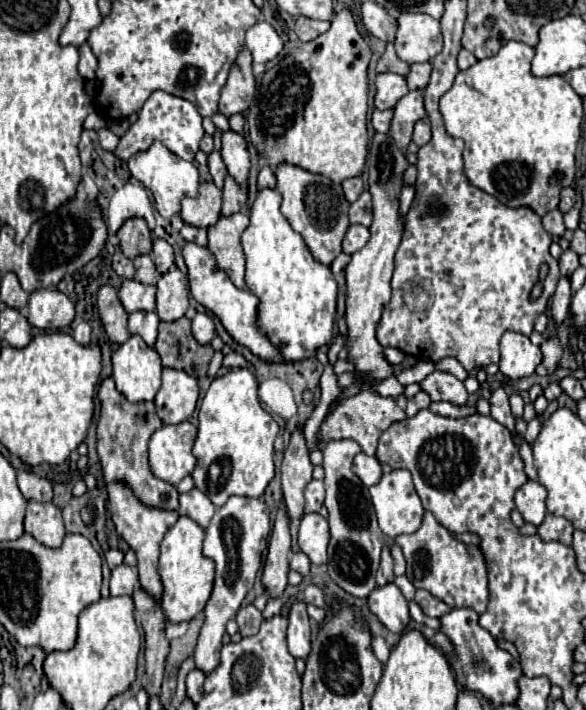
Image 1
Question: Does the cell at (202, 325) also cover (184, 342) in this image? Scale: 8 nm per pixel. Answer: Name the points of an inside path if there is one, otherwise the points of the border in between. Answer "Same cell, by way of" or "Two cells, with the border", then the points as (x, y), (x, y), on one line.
Two cells, with the border (191, 321), (192, 333), (195, 337), (195, 340), (199, 342), (200, 345), (203, 346), (211, 345)

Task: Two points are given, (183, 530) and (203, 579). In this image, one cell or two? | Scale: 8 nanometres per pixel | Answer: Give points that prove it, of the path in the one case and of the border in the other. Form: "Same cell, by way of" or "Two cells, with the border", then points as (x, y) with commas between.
Same cell, by way of (188, 541), (188, 559)

